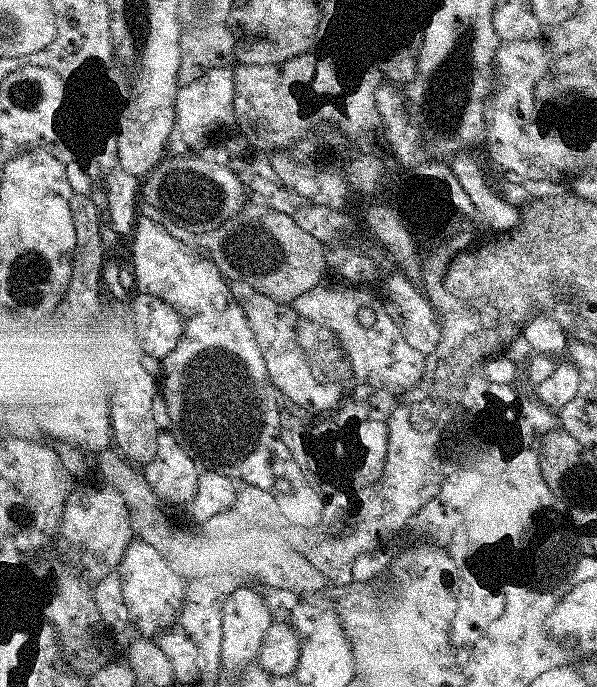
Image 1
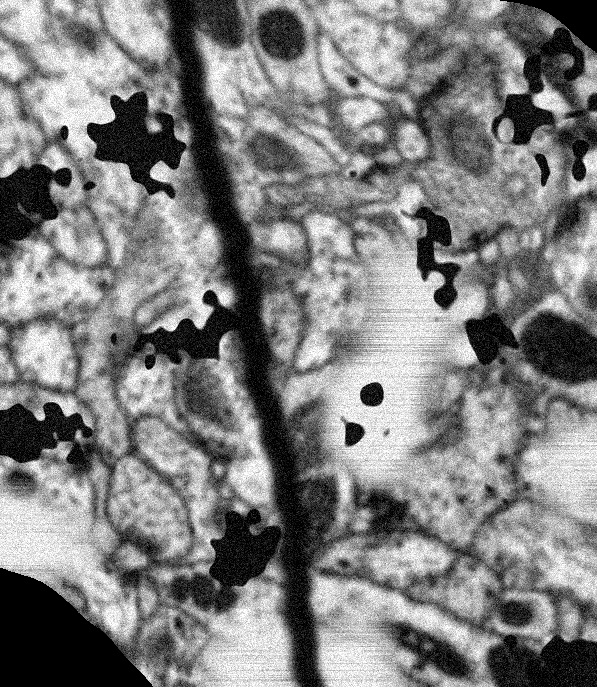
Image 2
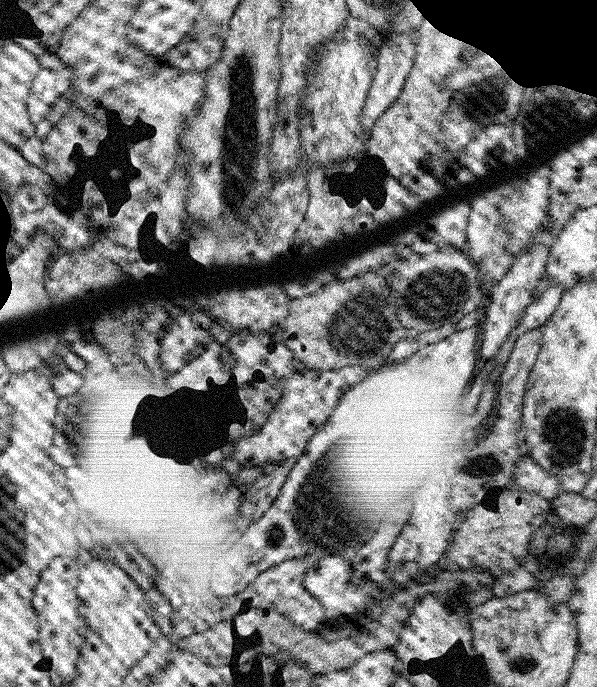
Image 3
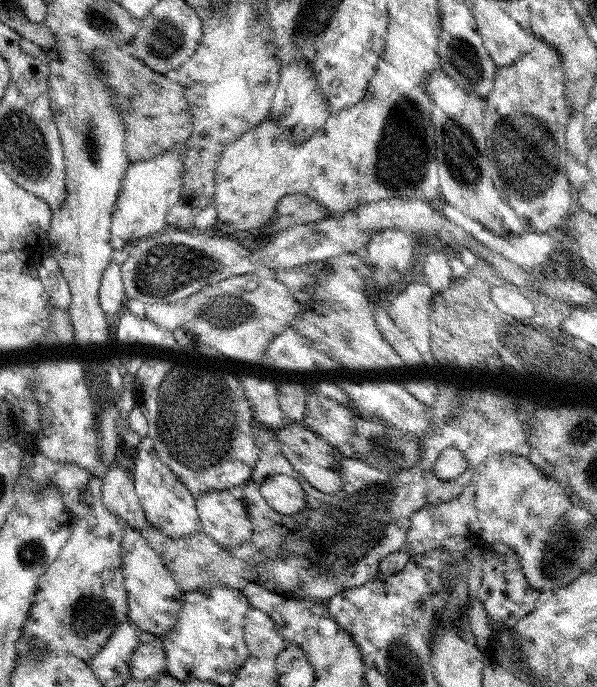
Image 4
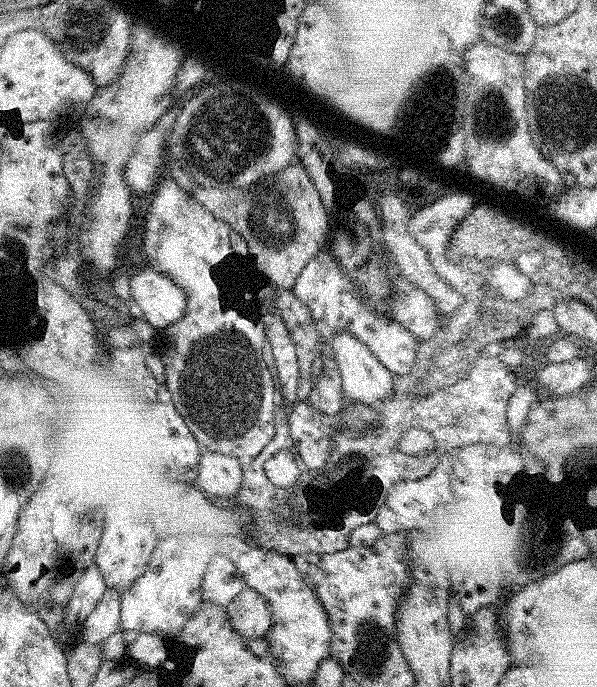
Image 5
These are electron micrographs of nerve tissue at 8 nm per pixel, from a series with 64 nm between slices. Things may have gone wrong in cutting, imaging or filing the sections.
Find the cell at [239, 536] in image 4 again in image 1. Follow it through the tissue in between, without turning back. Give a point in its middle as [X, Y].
[215, 494]

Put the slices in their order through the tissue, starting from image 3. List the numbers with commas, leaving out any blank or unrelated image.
3, 1, 2, 5, 4

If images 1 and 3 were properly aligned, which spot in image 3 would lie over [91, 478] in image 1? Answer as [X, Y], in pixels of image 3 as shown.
[458, 604]

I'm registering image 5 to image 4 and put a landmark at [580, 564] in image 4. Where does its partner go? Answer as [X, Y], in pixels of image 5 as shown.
[558, 555]

